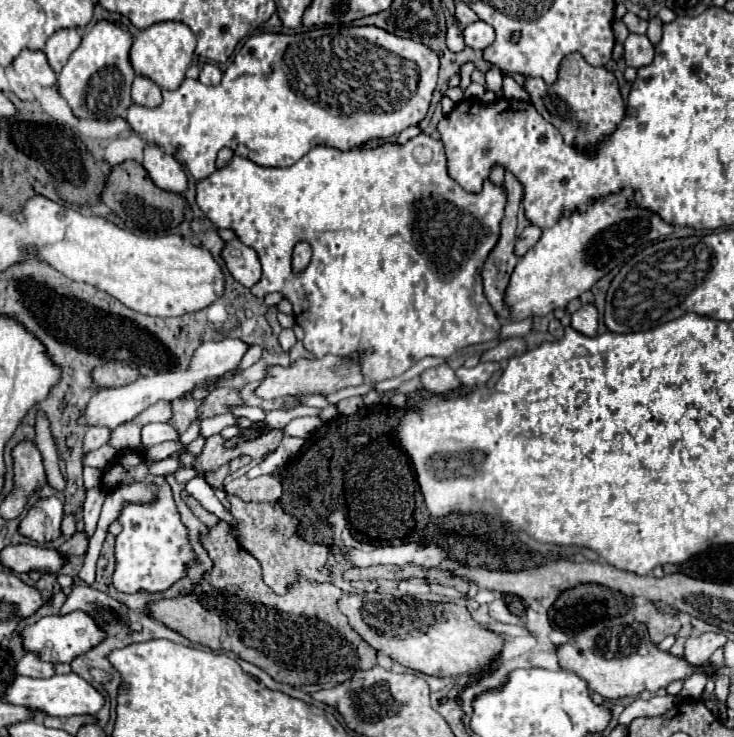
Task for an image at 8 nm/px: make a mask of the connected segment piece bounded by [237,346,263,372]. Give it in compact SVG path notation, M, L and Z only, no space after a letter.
M251 346L251 350L243 356L243 362L239 364L239 368L237 368L237 370L241 372L241 370L249 368L251 364L255 364L255 362L261 358L261 354L263 354L263 348L261 348L261 346Z

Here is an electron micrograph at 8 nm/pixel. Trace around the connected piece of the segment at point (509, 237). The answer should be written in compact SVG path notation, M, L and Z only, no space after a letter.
M505 174L505 190L507 190L507 206L505 216L501 220L501 236L491 254L485 260L481 278L483 278L483 294L493 306L497 314L503 314L503 290L507 288L507 278L519 260L513 254L515 244L515 228L517 228L517 210L521 202L521 186L513 174Z

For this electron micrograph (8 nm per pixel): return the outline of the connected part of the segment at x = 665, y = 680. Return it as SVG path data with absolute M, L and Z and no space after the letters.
M623 616L609 618L581 630L573 636L575 644L557 646L557 658L563 670L575 672L583 678L591 692L601 694L607 700L623 696L637 696L643 690L657 692L673 680L683 680L693 672L707 668L693 668L683 658L675 658L669 652L659 650L647 636L647 628L641 622L627 622Z

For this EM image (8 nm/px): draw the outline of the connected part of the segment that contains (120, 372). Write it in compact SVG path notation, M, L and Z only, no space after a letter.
M105 364L93 370L93 380L97 388L115 388L123 386L127 382L133 382L139 378L139 370L131 366L117 366L117 364Z

